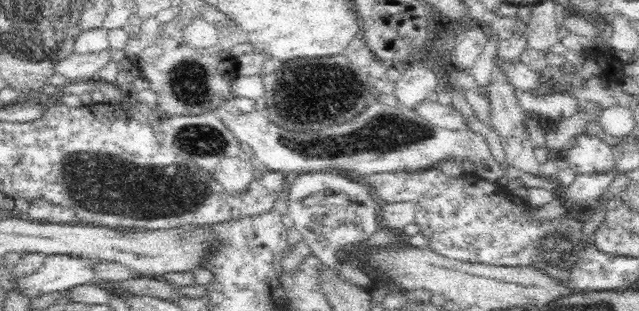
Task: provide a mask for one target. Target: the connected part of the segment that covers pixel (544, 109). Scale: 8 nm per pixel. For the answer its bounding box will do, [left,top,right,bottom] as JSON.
[516,90,578,122]

